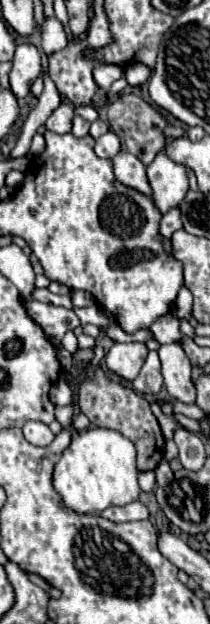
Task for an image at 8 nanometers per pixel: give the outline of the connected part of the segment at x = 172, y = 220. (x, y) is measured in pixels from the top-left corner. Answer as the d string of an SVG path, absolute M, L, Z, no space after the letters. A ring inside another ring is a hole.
M174 207L172 211L164 213L162 215L162 221L160 221L160 233L164 237L170 237L176 229L182 229L182 223L180 223L180 209Z

